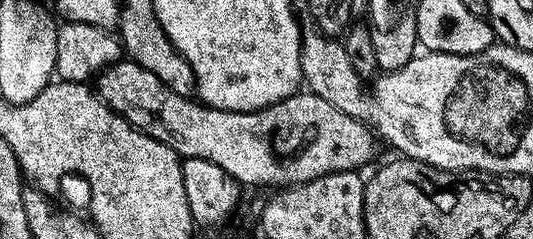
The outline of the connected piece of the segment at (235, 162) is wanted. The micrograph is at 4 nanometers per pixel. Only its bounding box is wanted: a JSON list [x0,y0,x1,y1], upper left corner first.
[97,58,376,190]

